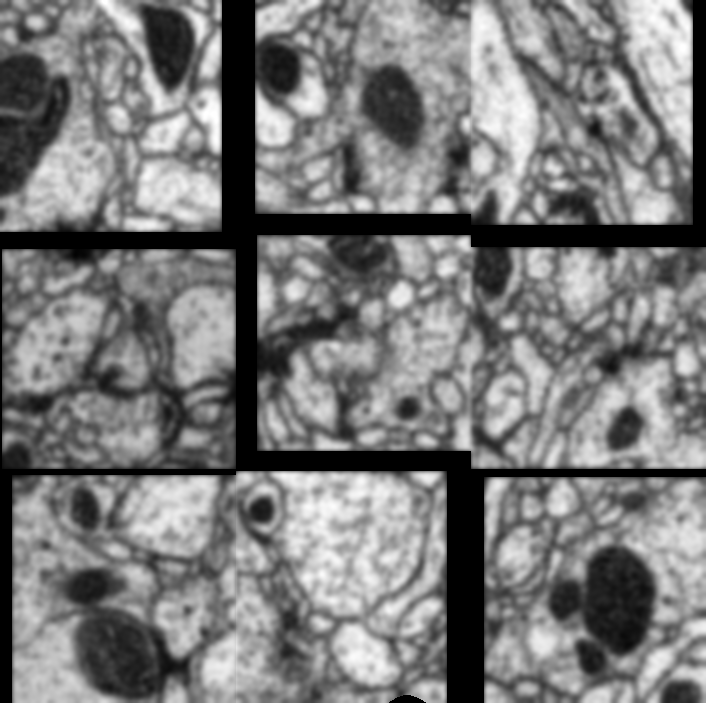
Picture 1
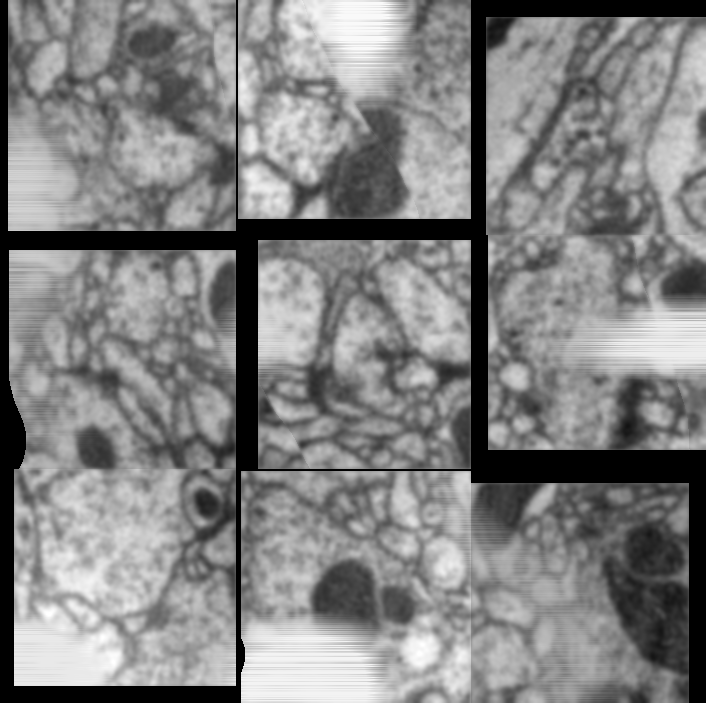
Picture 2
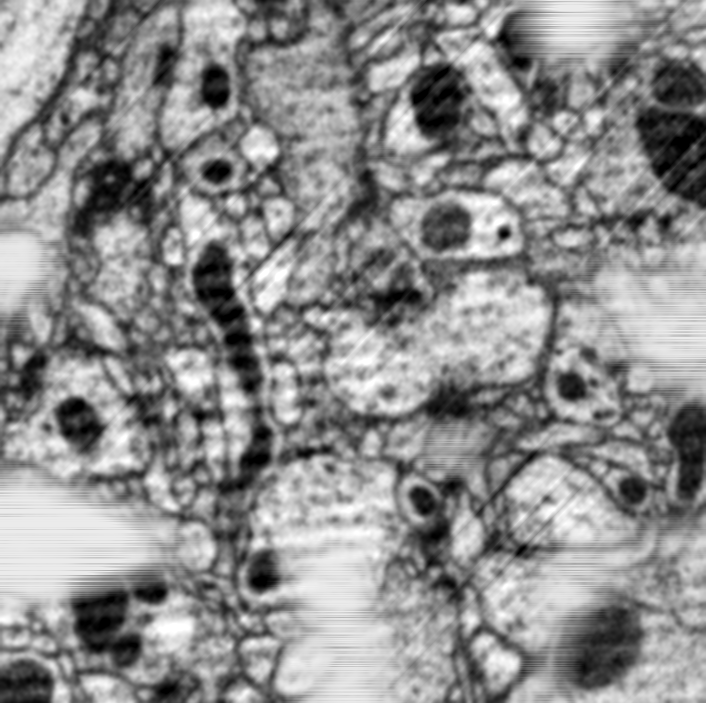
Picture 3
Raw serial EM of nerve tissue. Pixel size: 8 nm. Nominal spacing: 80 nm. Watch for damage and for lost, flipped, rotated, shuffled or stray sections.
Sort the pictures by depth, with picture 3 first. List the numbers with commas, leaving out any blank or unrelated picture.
3, 2, 1

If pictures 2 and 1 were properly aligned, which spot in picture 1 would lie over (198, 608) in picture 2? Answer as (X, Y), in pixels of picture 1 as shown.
(268, 611)

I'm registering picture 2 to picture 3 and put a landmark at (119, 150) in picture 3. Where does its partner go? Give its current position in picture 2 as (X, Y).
(611, 182)

